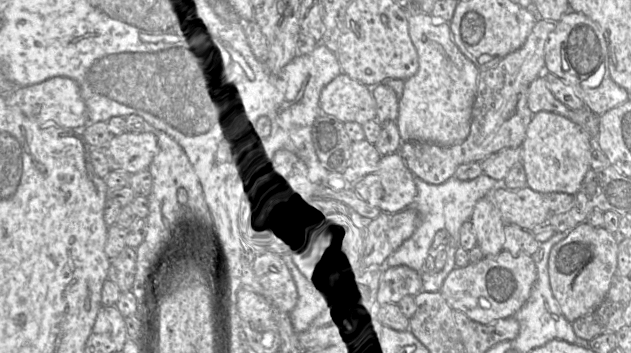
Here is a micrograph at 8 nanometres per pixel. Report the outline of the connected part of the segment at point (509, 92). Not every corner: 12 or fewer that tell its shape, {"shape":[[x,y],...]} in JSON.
{"shape":[[538,19],[522,47],[479,73],[470,133],[450,147],[401,143],[432,185],[521,148],[532,81],[546,71],[556,23]]}

